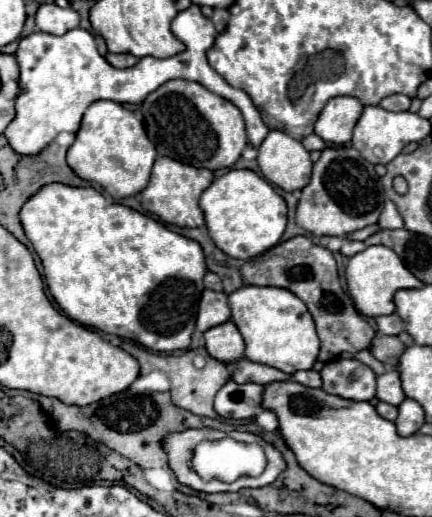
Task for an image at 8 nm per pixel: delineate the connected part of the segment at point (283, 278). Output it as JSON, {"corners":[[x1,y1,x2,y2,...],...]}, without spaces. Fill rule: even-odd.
{"corners":[[296,236,278,246,270,248,264,256,256,256,248,260,240,268,242,282,248,286,278,286,286,288,296,294,312,314,316,322,316,332,320,338,320,356,318,360,328,362,340,356,342,352,356,354,358,350,366,350,370,340,374,338,372,326,364,320,362,314,354,308,350,296,342,290,336,272,336,260,328,248,316,246,306,236],[260,260,260,262,254,262],[264,260,278,260,278,262,264,262]]}

